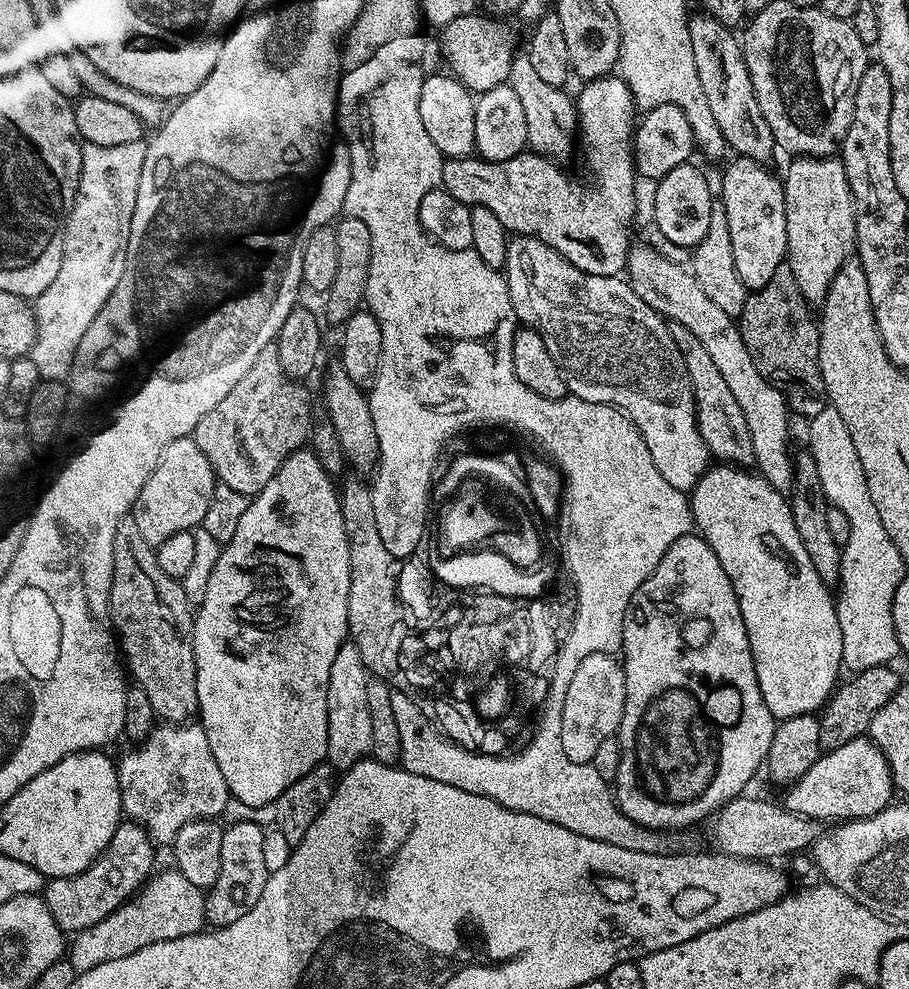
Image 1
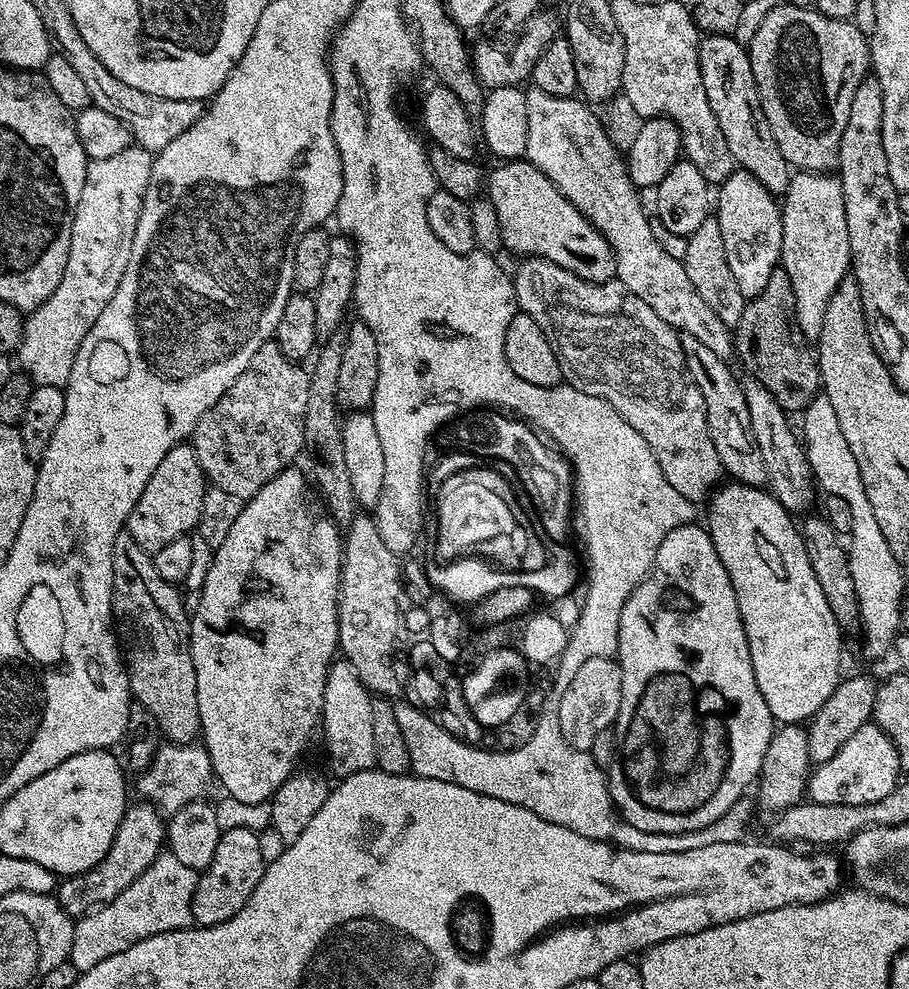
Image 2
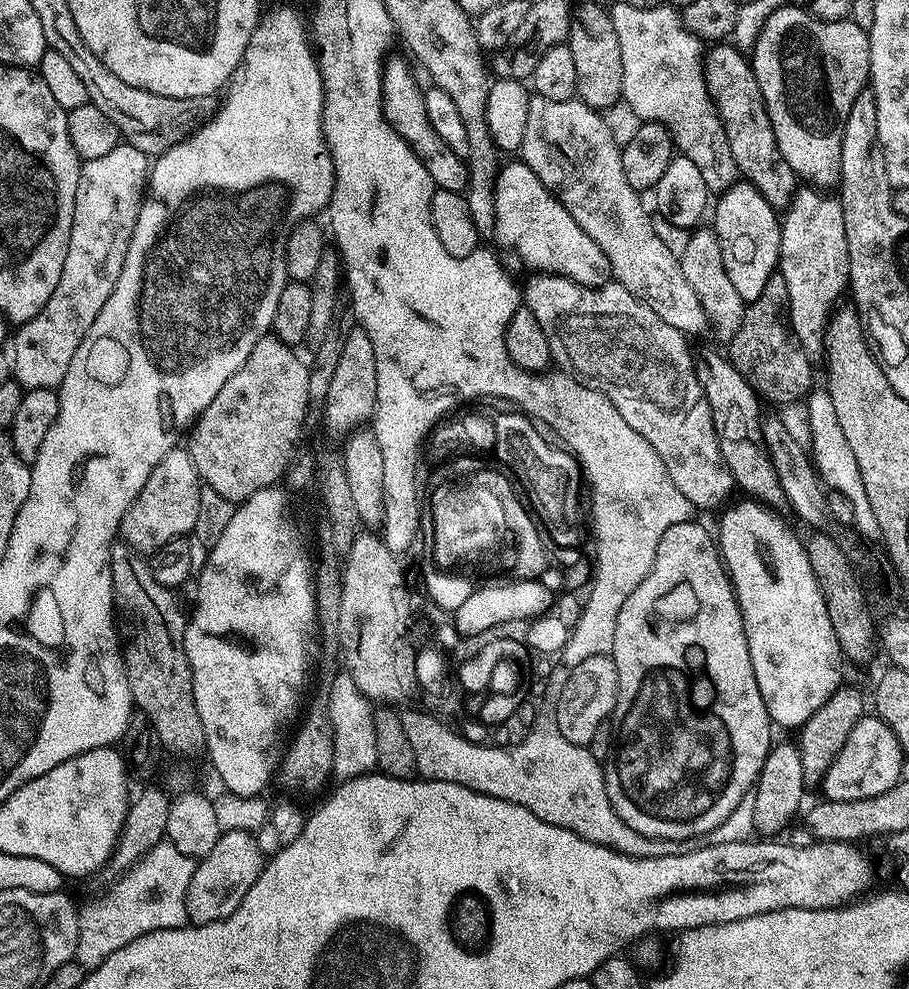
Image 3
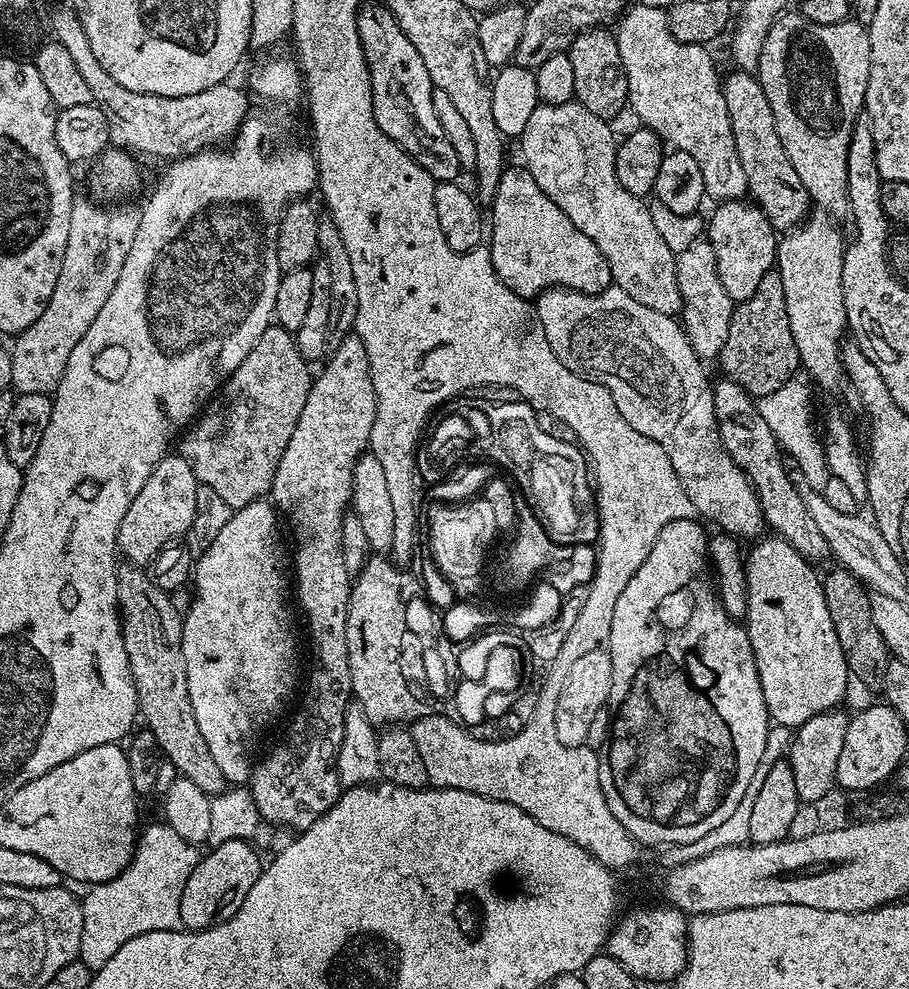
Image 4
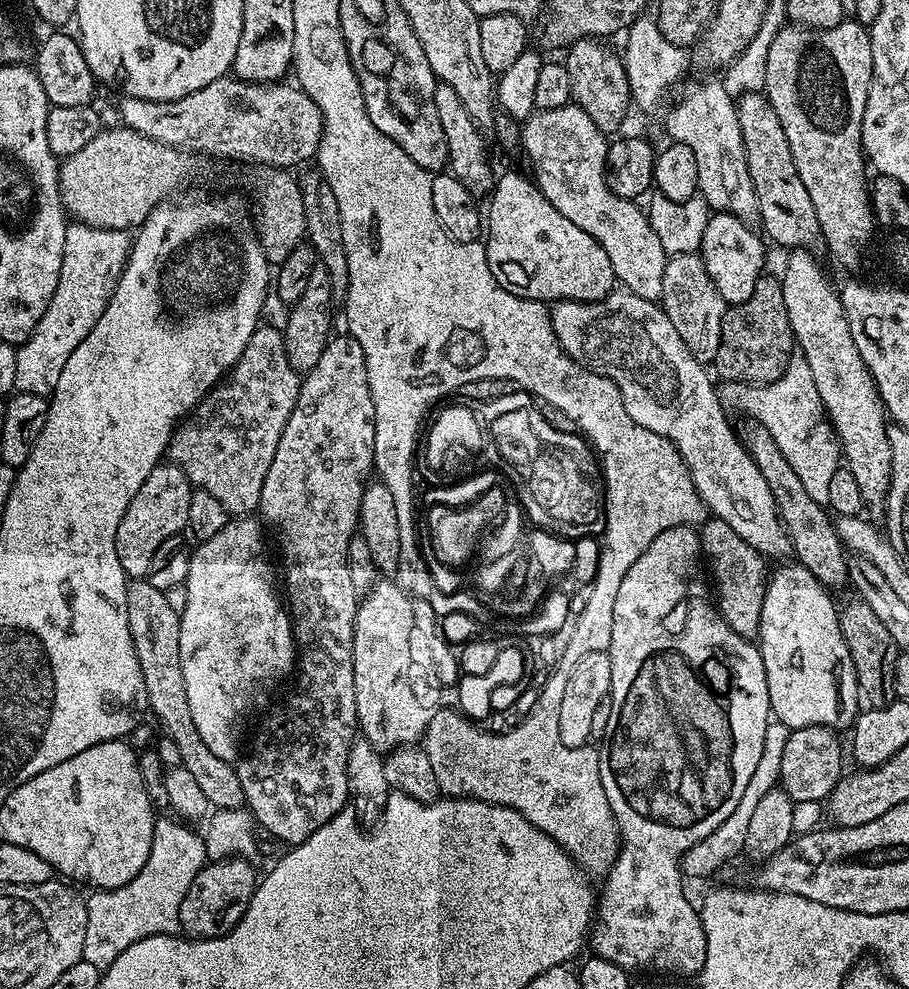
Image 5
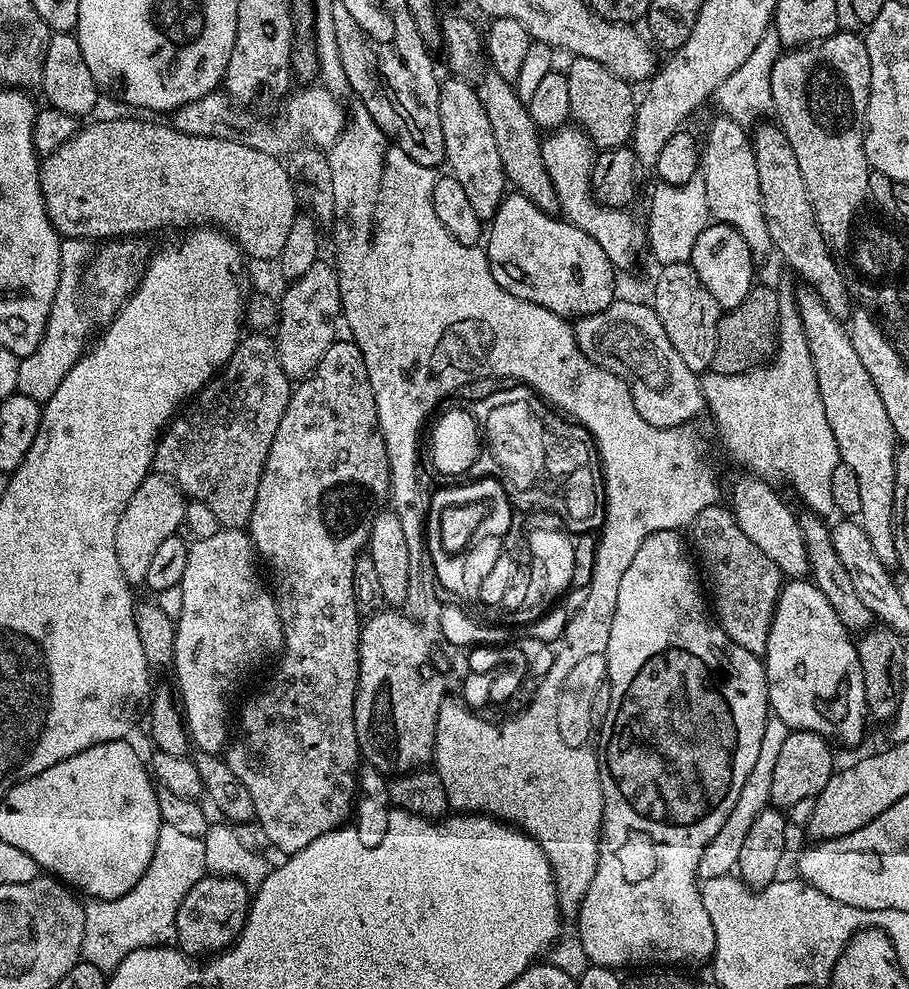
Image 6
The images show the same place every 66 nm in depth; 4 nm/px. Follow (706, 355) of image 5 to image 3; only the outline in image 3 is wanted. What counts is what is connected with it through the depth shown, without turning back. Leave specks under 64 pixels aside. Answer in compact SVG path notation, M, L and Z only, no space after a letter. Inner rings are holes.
M697 227L689 235L686 250L678 255L686 282L690 282L694 294L698 294L698 302L702 304L702 310L708 319L707 327L710 332L712 330L712 336L720 346L727 346L732 343L734 334L738 334L738 326L742 326L746 301L738 298L738 290L734 290L730 277L726 275L726 262L722 262L722 246L715 231L711 227L704 227Z

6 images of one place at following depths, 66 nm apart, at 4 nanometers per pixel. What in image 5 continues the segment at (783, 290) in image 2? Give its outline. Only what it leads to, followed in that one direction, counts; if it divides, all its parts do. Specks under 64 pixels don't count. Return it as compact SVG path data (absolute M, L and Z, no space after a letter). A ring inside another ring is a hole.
M762 274L754 282L754 291L746 302L725 307L722 318L722 342L718 342L718 354L714 372L721 381L749 386L773 384L786 370L794 355L794 341L790 318L786 314L786 298L782 298L781 277Z

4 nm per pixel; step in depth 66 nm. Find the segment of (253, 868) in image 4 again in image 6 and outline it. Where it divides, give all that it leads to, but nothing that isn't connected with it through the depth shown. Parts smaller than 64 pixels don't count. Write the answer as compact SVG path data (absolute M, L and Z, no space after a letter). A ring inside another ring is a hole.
M205 874L190 886L190 894L186 894L182 906L178 906L175 943L180 951L193 958L207 958L232 947L244 928L249 903L250 890L241 880Z

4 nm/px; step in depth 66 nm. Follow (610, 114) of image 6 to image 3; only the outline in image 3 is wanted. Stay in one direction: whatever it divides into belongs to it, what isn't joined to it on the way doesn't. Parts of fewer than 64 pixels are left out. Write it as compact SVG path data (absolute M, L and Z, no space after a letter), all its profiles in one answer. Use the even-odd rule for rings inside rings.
M584 4L575 9L572 27L566 41L570 54L574 54L574 71L578 73L576 79L576 96L586 106L597 110L612 108L621 103L624 87L622 86L622 50L618 46L618 30L614 30L611 11L600 4Z

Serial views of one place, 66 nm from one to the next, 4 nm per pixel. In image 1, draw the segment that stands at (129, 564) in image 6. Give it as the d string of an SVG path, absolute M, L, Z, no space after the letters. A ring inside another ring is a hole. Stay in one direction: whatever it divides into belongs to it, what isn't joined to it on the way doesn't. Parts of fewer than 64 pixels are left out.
M195 439L178 442L178 446L174 446L166 458L162 458L162 466L154 470L150 486L146 486L142 498L138 498L138 506L132 511L138 534L142 534L148 544L155 546L166 542L170 534L191 532L201 527L206 518L206 502L210 502L213 487L210 462L206 462L206 454L202 454Z

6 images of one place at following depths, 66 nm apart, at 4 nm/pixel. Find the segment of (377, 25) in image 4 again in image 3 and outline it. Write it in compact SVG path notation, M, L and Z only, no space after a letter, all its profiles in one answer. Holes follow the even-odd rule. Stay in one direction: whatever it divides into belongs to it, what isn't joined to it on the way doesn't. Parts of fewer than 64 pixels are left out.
M389 59L383 65L384 117L388 120L390 127L414 150L414 154L422 162L422 166L426 166L426 170L432 174L432 183L437 188L463 189L468 183L468 166L465 157L459 152L450 150L450 146L446 146L446 142L442 142L442 134L438 134L438 130L434 130L426 112L425 89L420 88L419 82L416 81L416 76L412 73L413 65L407 59L405 60L391 61Z

